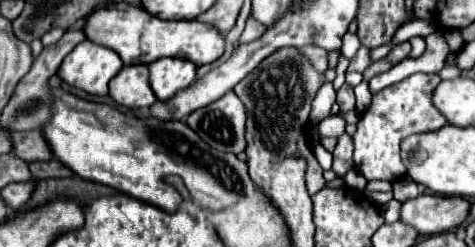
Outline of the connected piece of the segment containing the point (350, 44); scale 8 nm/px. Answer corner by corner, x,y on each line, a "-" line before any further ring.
347,32
347,34
343,36
343,46
341,46
341,50
343,50
343,54
345,54
347,58
353,58
355,52
359,50
359,46
361,46
361,42
359,42
357,34

